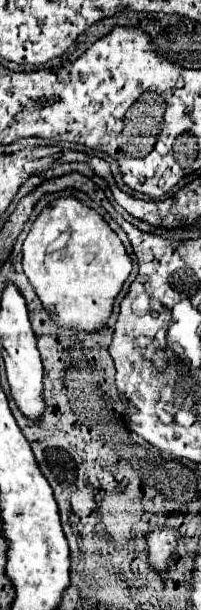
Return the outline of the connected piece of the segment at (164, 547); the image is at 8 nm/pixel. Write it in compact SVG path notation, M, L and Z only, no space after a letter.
M157 528L155 532L147 534L147 546L149 546L149 562L161 570L167 566L175 554L177 546L177 530L175 528Z

